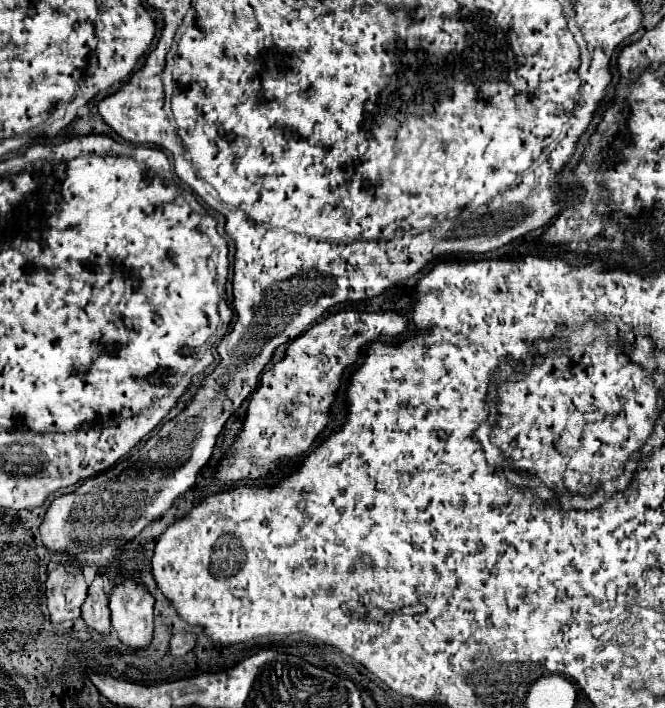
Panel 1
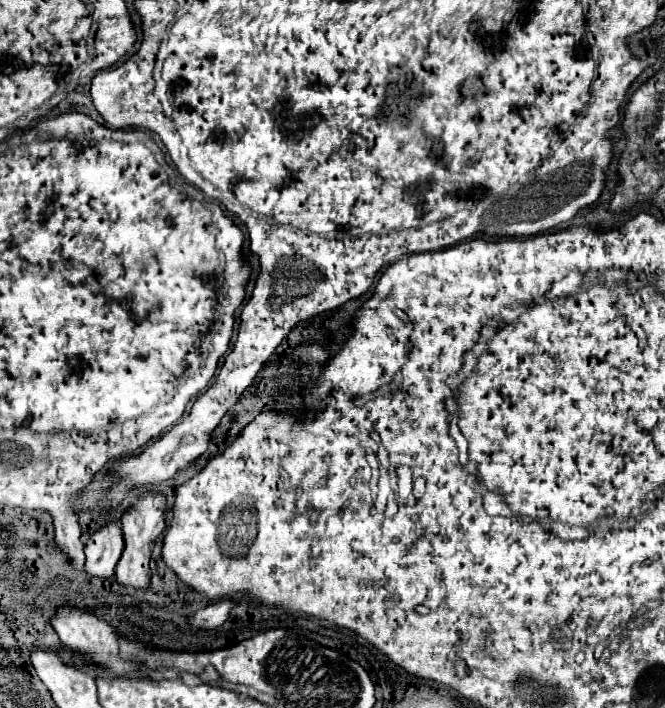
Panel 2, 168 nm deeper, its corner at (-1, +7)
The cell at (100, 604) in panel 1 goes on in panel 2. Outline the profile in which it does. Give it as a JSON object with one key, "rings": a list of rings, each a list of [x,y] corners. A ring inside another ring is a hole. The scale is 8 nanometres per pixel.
{"rings":[[[110,522],[94,532],[86,544],[86,572],[98,580],[108,580],[114,574],[114,566],[122,554],[122,530],[118,522]]]}

